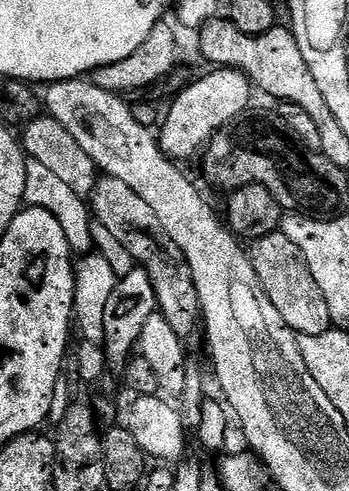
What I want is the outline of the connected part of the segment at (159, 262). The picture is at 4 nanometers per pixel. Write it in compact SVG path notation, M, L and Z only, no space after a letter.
M104 175L97 178L96 187L90 196L90 211L95 222L106 225L109 233L114 233L114 237L130 253L130 257L142 268L150 277L154 285L156 294L156 306L159 314L170 321L174 328L174 333L182 337L197 334L198 316L200 315L200 302L196 286L192 280L192 270L178 245L170 241L166 229L158 222L158 217L154 214L154 209L130 189L122 181L114 177Z

